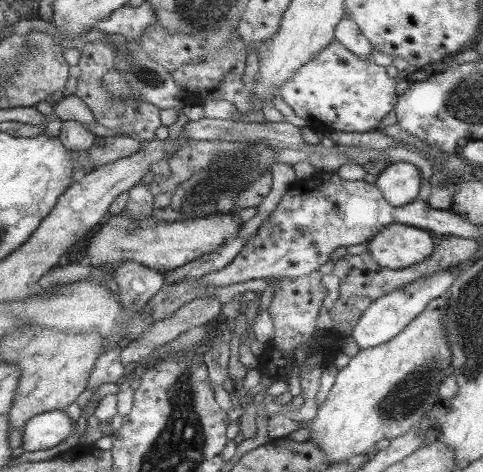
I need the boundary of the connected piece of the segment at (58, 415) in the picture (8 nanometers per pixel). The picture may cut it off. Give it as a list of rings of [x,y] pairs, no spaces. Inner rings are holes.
[[[50,410],[30,418],[22,433],[22,448],[26,452],[48,450],[64,442],[72,434],[71,420],[64,410]]]

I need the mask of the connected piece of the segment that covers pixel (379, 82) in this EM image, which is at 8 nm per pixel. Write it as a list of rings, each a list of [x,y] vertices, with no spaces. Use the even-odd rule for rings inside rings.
[[[333,42],[301,66],[278,92],[296,115],[314,128],[332,134],[337,131],[370,132],[394,110],[399,97],[396,94],[398,81],[386,73],[386,67],[372,60],[360,60],[346,46]]]

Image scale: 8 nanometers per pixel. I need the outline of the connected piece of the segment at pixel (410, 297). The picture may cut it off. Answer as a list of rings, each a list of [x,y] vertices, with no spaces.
[[[461,267],[450,268],[438,274],[432,274],[428,278],[420,278],[412,282],[404,289],[394,290],[393,293],[386,294],[374,301],[372,305],[362,314],[361,321],[353,326],[352,338],[356,341],[359,348],[364,350],[374,348],[388,342],[393,336],[398,335],[416,316],[428,306],[430,301],[435,298],[447,296],[452,283],[460,275]]]

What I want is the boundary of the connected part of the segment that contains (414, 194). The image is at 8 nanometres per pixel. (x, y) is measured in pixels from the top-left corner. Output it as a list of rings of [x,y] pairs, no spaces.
[[[406,162],[388,164],[379,174],[375,186],[394,207],[406,206],[419,198],[422,174],[416,166]]]

